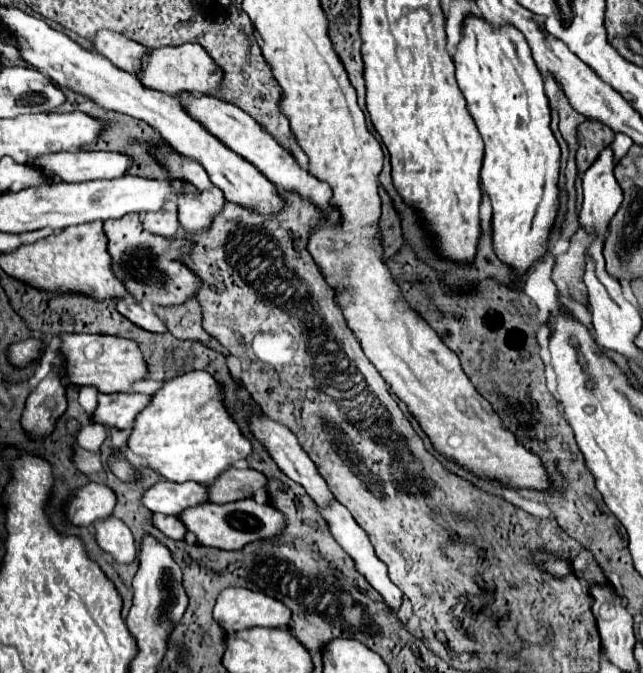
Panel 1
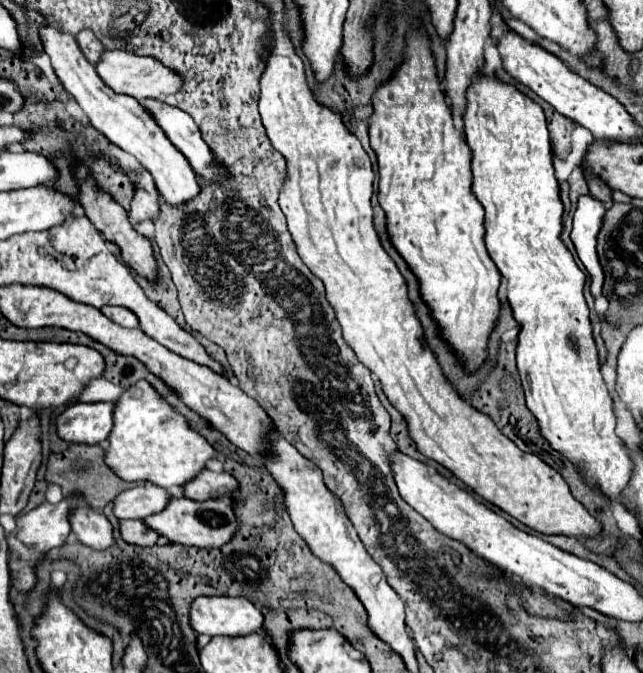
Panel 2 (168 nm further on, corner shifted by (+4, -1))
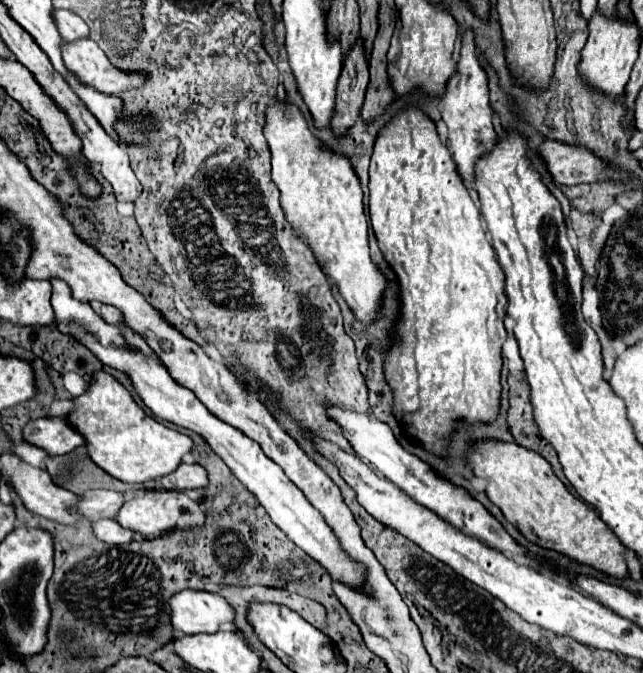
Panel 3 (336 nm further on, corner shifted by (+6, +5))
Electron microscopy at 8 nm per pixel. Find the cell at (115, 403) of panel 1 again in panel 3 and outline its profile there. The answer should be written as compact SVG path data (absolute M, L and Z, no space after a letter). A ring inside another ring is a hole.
M39 418L29 422L23 428L23 438L43 450L47 454L65 454L77 446L85 444L85 438L65 420L61 418Z

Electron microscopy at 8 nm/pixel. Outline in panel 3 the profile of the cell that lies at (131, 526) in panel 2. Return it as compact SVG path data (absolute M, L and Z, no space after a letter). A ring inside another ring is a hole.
M97 520L93 522L93 530L95 530L95 536L99 536L99 540L107 544L125 544L125 542L131 542L135 536L131 530L121 528L117 520Z

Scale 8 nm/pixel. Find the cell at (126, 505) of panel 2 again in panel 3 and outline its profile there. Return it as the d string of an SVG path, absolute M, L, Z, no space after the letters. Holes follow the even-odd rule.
M93 490L81 496L77 510L87 520L101 520L101 518L115 518L125 504L125 496L115 490Z

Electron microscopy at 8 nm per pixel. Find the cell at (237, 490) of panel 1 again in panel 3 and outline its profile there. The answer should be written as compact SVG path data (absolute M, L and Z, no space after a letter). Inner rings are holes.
M181 464L169 476L163 476L163 486L167 490L193 490L205 488L209 484L207 470L201 464Z

